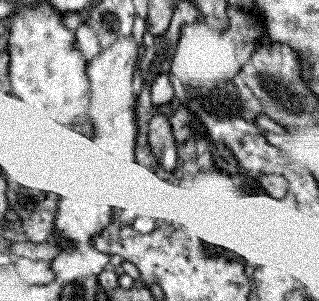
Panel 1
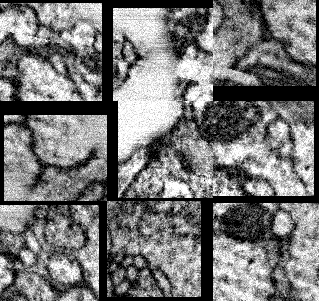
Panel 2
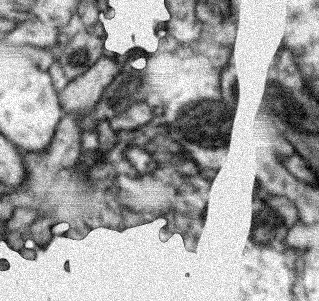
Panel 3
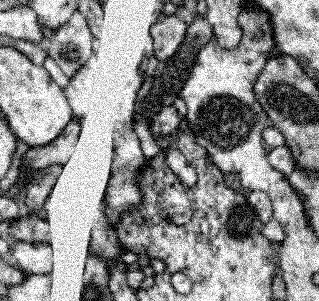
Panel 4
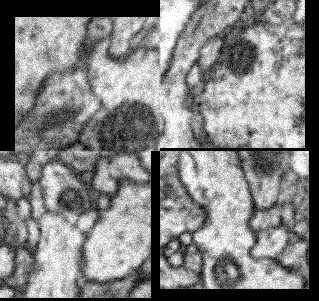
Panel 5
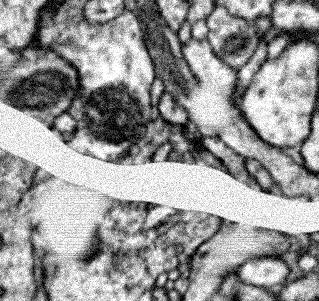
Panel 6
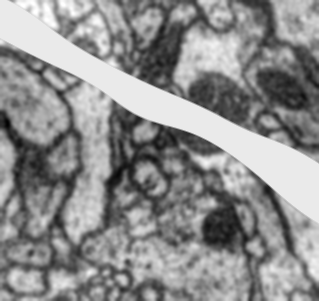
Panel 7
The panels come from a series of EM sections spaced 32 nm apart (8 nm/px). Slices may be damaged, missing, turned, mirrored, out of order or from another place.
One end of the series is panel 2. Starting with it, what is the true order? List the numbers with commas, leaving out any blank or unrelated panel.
2, 6, 3, 4, 7, 1, 5

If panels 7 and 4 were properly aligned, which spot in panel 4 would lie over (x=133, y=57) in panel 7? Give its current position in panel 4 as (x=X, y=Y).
(x=146, y=69)

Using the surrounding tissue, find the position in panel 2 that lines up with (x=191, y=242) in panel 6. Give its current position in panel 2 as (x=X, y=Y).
(x=116, y=226)

